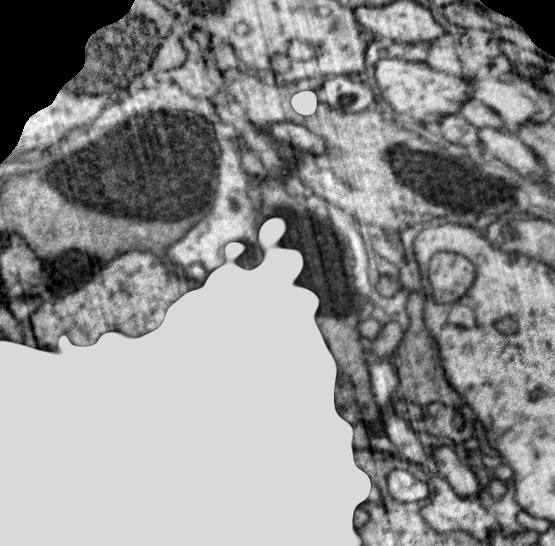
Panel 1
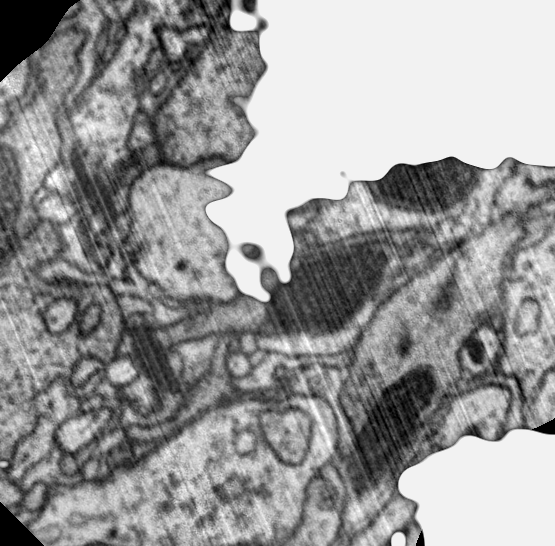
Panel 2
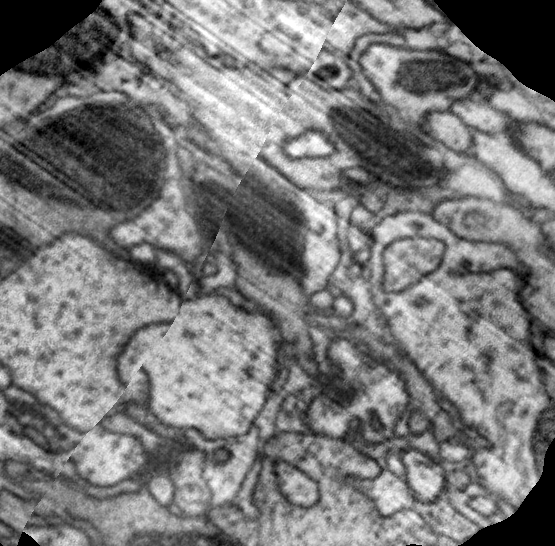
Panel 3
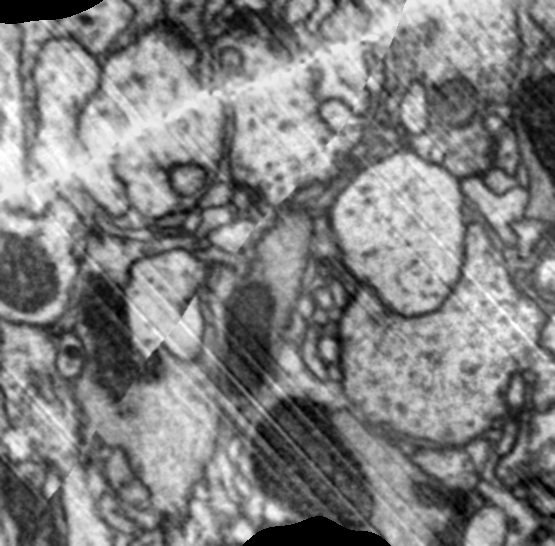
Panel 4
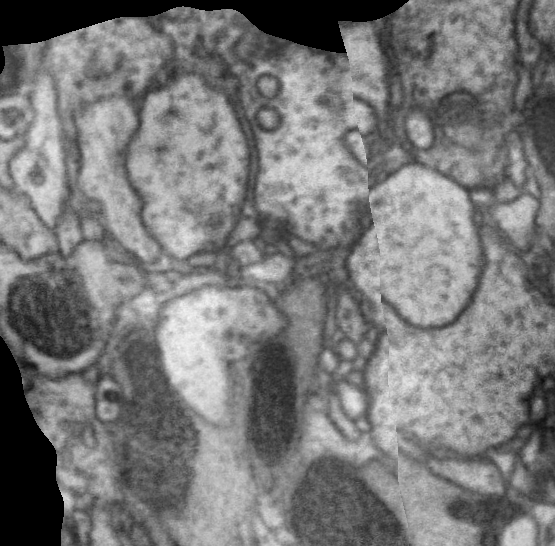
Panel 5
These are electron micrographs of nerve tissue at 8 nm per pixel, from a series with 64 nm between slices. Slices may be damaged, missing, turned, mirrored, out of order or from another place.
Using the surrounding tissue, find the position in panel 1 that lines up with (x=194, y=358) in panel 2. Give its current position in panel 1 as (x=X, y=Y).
(x=383, y=378)

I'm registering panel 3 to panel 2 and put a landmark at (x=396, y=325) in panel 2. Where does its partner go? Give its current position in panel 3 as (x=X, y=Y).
(x=299, y=153)

